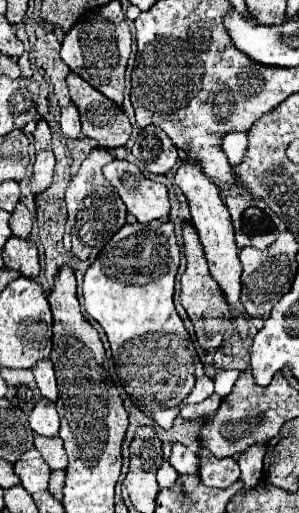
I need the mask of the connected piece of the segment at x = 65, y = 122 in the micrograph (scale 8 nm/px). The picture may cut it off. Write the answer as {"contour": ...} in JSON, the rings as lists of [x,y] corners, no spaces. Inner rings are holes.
{"contour":[[[70,102],[66,108],[62,108],[60,116],[60,128],[70,138],[80,138],[80,114],[78,108]]]}

